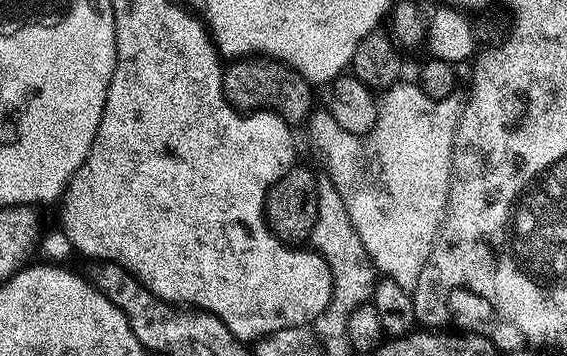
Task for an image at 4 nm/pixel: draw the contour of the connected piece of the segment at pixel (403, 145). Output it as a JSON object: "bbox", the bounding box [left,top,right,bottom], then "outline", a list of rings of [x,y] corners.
{"bbox":[308,83,463,290],"outline":[[[395,83],[377,98],[376,104],[378,118],[373,128],[364,134],[349,133],[344,127],[340,127],[340,123],[336,123],[336,119],[328,111],[322,111],[322,113],[318,113],[318,111],[311,112],[308,118],[310,141],[314,144],[315,151],[322,156],[322,165],[326,168],[323,169],[325,176],[329,177],[330,182],[336,187],[336,191],[340,191],[340,199],[344,199],[344,207],[348,207],[348,219],[352,219],[352,227],[356,227],[356,235],[360,235],[360,243],[364,243],[364,251],[368,251],[375,270],[385,280],[395,281],[400,283],[400,287],[413,290],[414,284],[420,279],[420,271],[424,271],[424,263],[430,258],[434,241],[438,238],[439,229],[442,228],[442,220],[446,218],[446,204],[448,203],[448,191],[450,190],[450,160],[454,154],[454,132],[462,114],[463,102],[454,95],[437,101],[434,98],[429,98],[417,83],[411,83],[411,85]]]}

